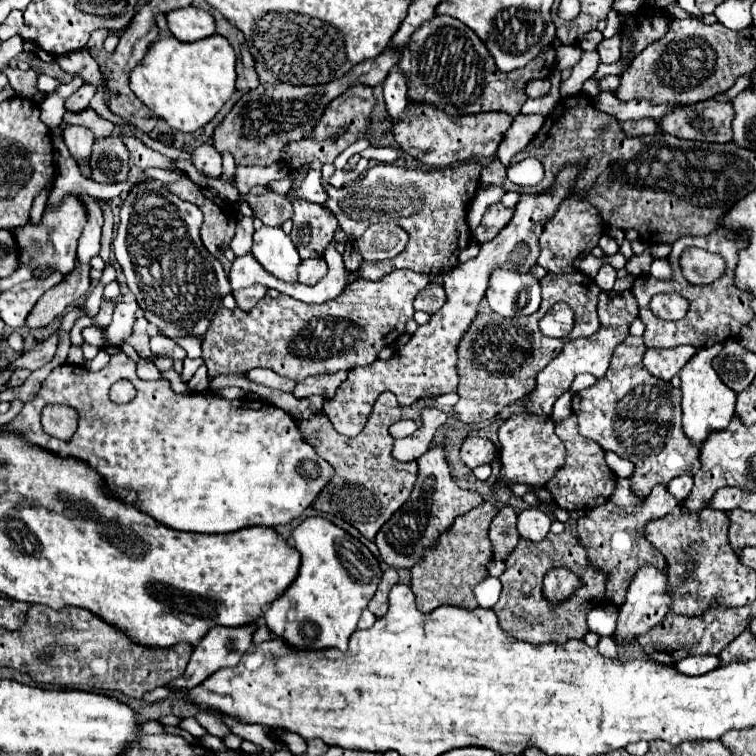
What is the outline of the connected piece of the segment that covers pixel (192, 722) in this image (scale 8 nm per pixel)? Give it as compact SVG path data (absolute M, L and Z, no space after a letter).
M182 717L179 727L197 737L207 734L194 717Z

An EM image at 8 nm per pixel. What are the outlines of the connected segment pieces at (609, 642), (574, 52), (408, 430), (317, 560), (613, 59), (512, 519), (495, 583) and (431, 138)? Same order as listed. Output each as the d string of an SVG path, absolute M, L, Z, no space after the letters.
M601 636L597 645L598 651L605 657L616 659L617 648L611 637Z
M561 45L557 49L557 69L561 71L565 67L573 67L579 61L581 53L583 51L577 45Z
M397 421L397 423L391 425L389 433L391 433L395 439L401 439L401 437L409 437L415 429L417 429L417 423L415 423L415 421Z
M309 517L299 527L295 527L293 541L295 549L301 553L301 569L291 587L273 605L267 607L267 629L273 637L283 639L289 647L297 647L297 651L319 651L329 647L347 651L347 641L351 633L357 629L361 611L373 599L377 585L381 581L383 571L379 567L379 561L361 541L357 541L355 537L351 537L349 533L345 533L343 529L339 529L323 517Z
M611 37L611 39L603 39L599 45L597 45L597 53L599 53L599 59L601 63L617 63L619 57L621 57L621 39Z
M504 507L491 521L489 539L493 549L493 559L505 559L509 551L517 545L519 531L517 531L517 513L513 507Z
M487 577L473 591L475 591L475 599L481 607L493 607L501 595L501 583L495 577Z
M409 103L401 113L401 119L391 127L395 143L429 167L447 167L467 159L489 159L497 153L497 147L511 127L513 117L505 113L477 113L477 115L449 115L435 109L429 103Z

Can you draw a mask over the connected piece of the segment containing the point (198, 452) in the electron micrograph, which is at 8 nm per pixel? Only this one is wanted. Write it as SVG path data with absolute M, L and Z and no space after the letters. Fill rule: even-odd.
M121 351L97 373L71 365L55 367L41 383L35 399L25 403L23 411L5 425L5 431L13 431L27 443L59 457L87 463L103 477L107 495L137 507L165 527L189 533L231 533L249 525L285 525L297 519L333 477L329 463L317 457L313 447L301 439L293 417L283 409L269 405L263 399L241 397L229 401L213 391L181 395L171 389L167 379L141 381L135 373L135 363ZM119 379L131 381L137 389L137 397L127 405L115 405L109 401L109 387ZM49 403L71 405L79 413L79 429L69 441L55 439L41 429L41 409Z

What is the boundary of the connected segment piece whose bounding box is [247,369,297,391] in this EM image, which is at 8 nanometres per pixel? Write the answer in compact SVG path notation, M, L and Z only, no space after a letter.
M253 369L247 373L249 381L255 381L255 383L261 383L265 387L273 387L273 389L281 389L281 391L293 391L293 387L297 385L295 381L291 379L285 379L281 375L275 375L273 371L269 369Z

